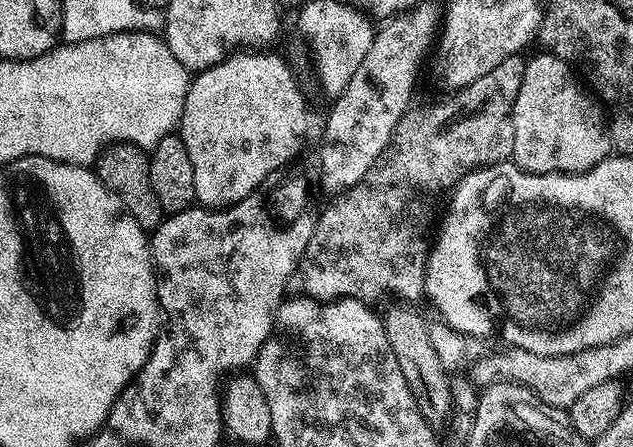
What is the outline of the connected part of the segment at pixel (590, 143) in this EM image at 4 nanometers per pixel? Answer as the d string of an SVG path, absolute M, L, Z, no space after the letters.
M549 51L541 52L527 60L524 83L516 95L512 160L529 173L583 173L611 156L607 114L585 88L578 86L571 62Z

